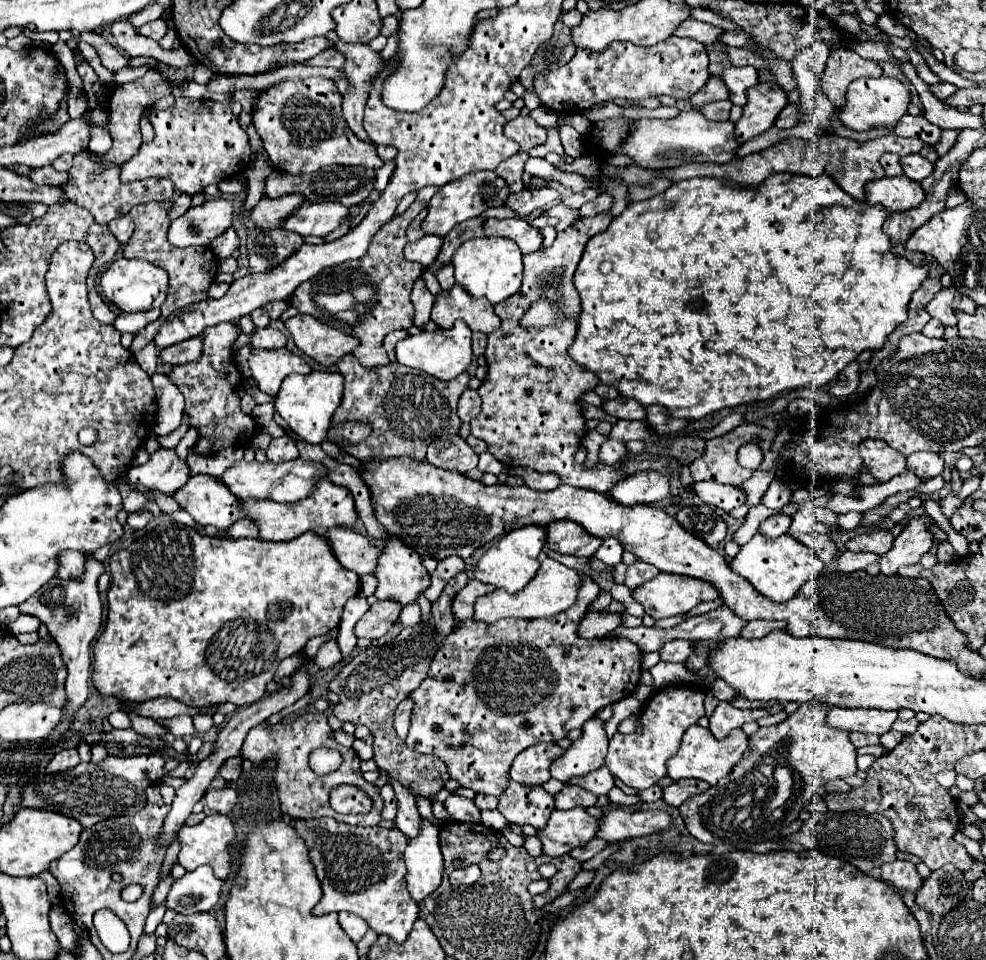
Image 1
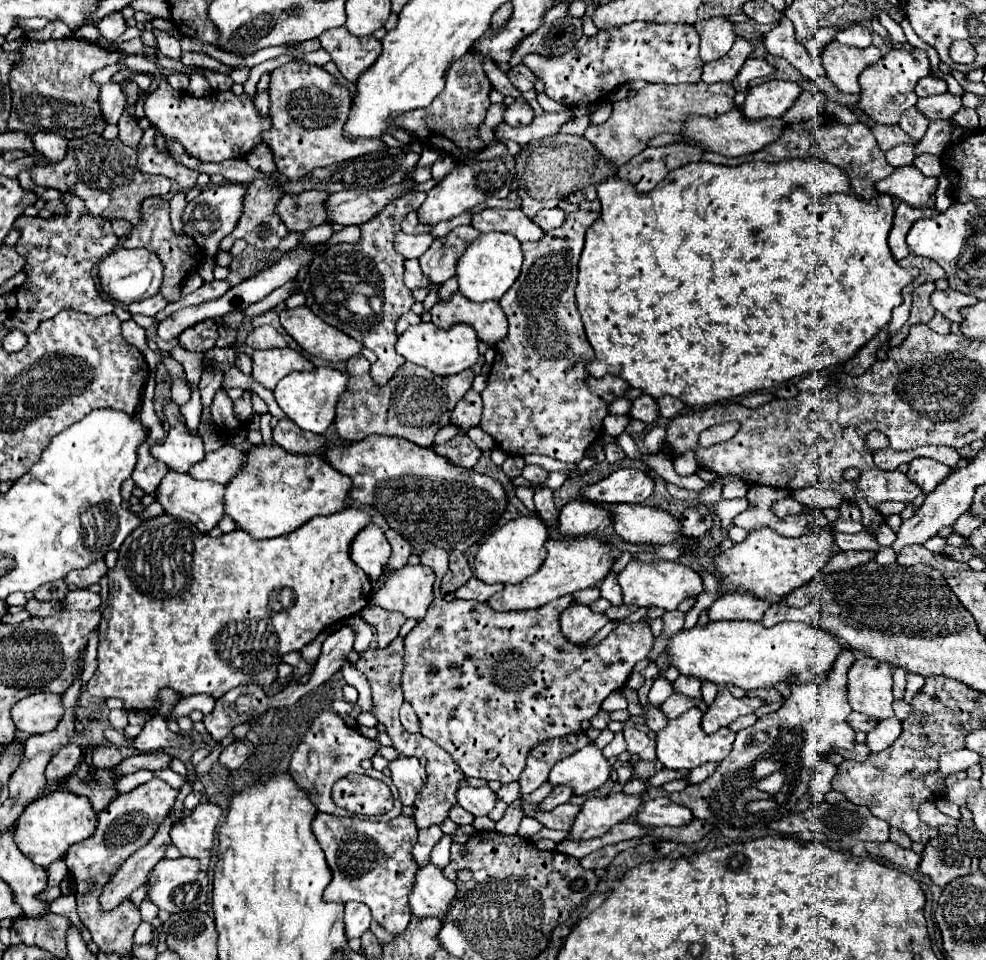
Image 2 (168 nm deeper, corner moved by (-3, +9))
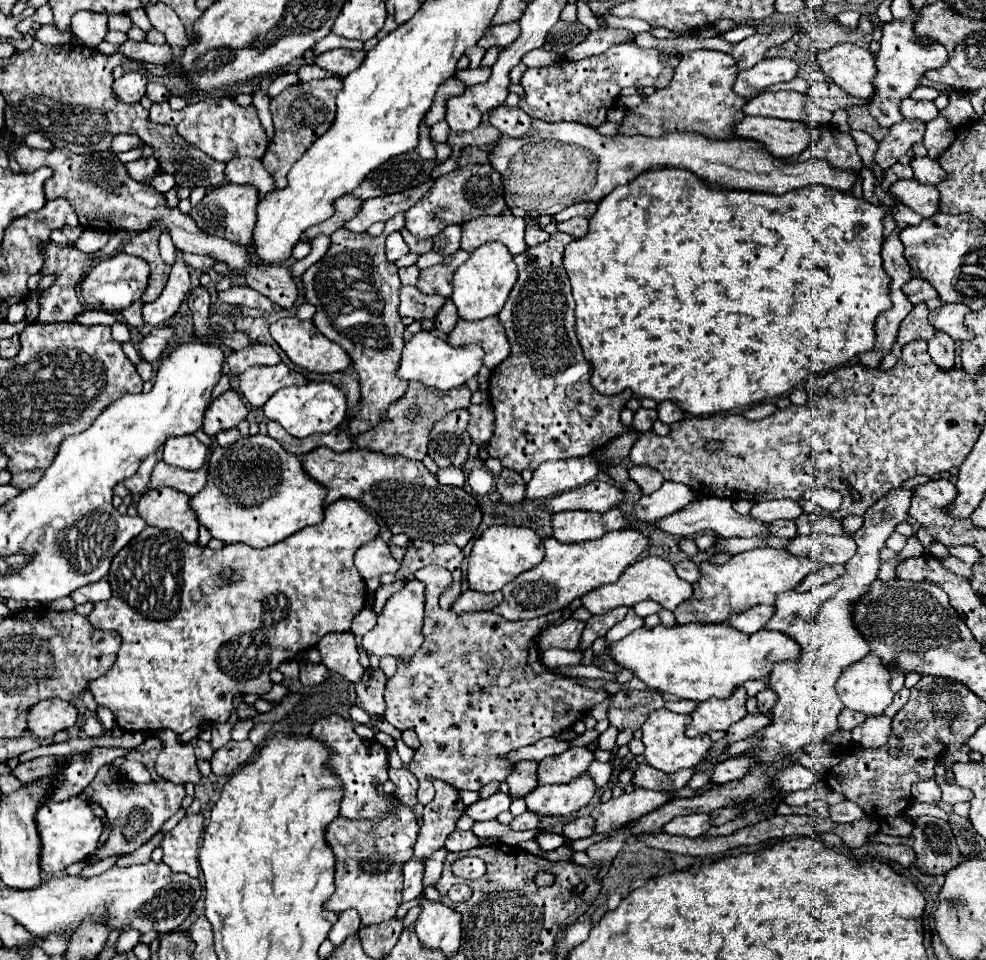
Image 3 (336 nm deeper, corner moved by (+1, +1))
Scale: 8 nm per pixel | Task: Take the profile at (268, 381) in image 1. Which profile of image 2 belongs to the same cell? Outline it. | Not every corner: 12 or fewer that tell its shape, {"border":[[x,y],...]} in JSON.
{"border":[[291,348],[255,350],[253,378],[267,390],[315,368]]}

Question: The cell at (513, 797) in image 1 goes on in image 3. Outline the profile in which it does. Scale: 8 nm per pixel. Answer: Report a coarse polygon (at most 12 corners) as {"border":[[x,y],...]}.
{"border":[[591,816],[577,818],[563,826],[567,840],[587,838],[593,834]]}

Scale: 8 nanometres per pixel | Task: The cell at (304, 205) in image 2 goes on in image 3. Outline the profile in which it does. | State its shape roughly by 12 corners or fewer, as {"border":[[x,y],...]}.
{"border":[[355,196],[335,200],[335,212],[327,222],[311,226],[307,240],[317,234],[331,236],[357,214],[361,200]]}

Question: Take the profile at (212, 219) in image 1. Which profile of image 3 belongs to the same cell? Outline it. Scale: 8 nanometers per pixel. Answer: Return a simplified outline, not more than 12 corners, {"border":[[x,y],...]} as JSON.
{"border":[[223,184],[189,216],[207,234],[249,244],[257,190]]}

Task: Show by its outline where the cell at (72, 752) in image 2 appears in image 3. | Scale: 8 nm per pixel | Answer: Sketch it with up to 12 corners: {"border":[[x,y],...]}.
{"border":[[55,756],[21,762],[13,774],[35,784],[55,768]]}

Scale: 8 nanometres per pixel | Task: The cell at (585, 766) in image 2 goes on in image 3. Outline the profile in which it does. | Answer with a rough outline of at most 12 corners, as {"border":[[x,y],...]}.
{"border":[[589,772],[571,784],[537,786],[527,808],[543,816],[567,816],[595,794]]}

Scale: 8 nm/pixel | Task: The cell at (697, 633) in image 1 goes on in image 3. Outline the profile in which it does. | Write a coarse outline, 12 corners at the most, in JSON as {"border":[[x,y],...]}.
{"border":[[755,606],[731,614],[727,622],[741,632],[753,634],[775,612],[773,606]]}

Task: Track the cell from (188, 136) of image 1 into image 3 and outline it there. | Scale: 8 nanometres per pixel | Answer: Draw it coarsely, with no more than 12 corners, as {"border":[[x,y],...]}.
{"border":[[203,98],[183,110],[153,102],[173,126],[217,162],[261,158],[269,138],[253,104]]}

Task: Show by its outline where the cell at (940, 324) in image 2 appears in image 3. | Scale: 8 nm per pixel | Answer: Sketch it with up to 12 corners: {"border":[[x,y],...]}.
{"border":[[945,332],[929,340],[929,354],[941,368],[951,368],[953,340]]}

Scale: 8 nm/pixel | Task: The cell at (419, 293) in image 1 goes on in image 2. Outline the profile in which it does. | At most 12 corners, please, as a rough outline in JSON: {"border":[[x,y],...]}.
{"border":[[405,260],[405,286],[431,284],[419,268],[419,260]]}

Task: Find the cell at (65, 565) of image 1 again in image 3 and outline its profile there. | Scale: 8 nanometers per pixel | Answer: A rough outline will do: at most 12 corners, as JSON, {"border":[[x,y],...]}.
{"border":[[103,578],[71,594],[75,604],[101,602],[111,596],[109,582]]}

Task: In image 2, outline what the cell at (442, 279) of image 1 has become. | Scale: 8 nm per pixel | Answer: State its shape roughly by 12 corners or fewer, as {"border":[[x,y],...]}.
{"border":[[457,278],[439,286],[437,296],[447,302],[457,292]]}

